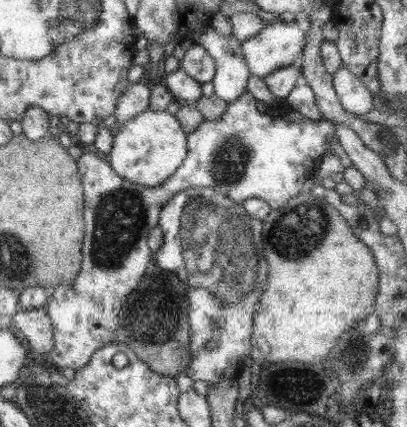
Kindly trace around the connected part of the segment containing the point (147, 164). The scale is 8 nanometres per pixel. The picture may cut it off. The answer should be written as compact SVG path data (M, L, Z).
M149 109L114 128L111 152L106 156L113 170L123 178L143 186L159 186L167 180L185 160L188 148L187 134L179 119L169 112Z

